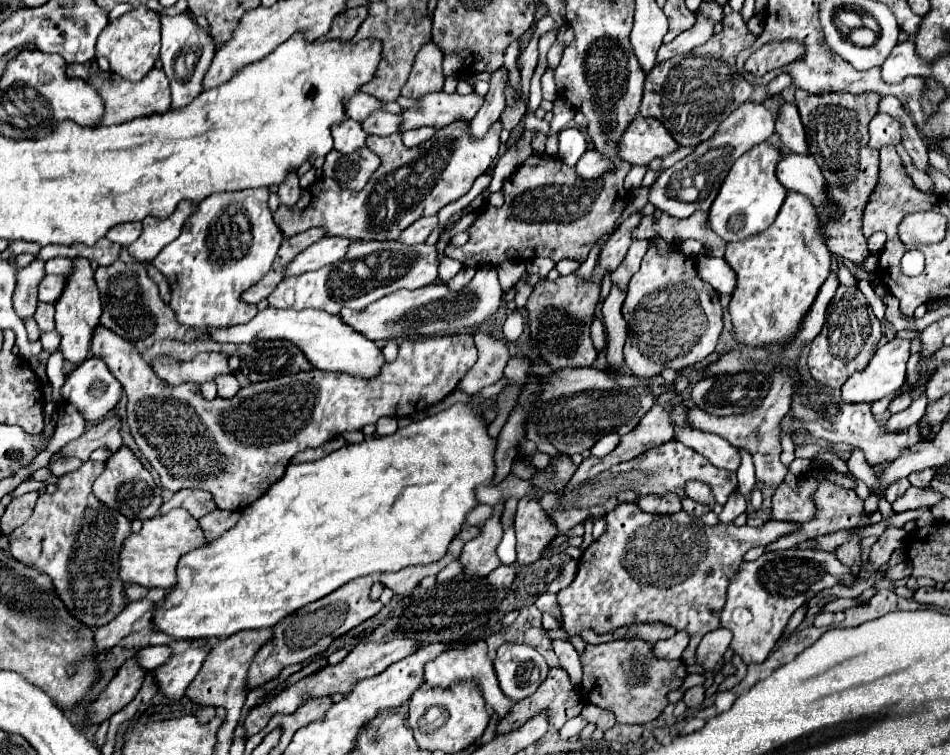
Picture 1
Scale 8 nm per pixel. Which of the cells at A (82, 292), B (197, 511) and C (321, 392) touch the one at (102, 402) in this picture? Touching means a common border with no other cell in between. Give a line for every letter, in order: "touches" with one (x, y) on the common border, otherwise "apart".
A: touches (83, 362)
B: apart
C: touches (109, 370)

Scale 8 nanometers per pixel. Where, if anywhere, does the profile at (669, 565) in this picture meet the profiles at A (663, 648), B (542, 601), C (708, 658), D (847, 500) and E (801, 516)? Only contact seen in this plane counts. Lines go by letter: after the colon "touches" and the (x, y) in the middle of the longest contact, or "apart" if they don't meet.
A: touches (688, 641)
B: touches (560, 610)
C: touches (700, 642)
D: touches (781, 536)
E: touches (786, 521)

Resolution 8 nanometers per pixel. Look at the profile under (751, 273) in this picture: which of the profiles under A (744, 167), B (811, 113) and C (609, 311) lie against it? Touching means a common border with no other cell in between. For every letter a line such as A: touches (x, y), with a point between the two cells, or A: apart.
A: touches (765, 228)
B: touches (828, 248)
C: apart

